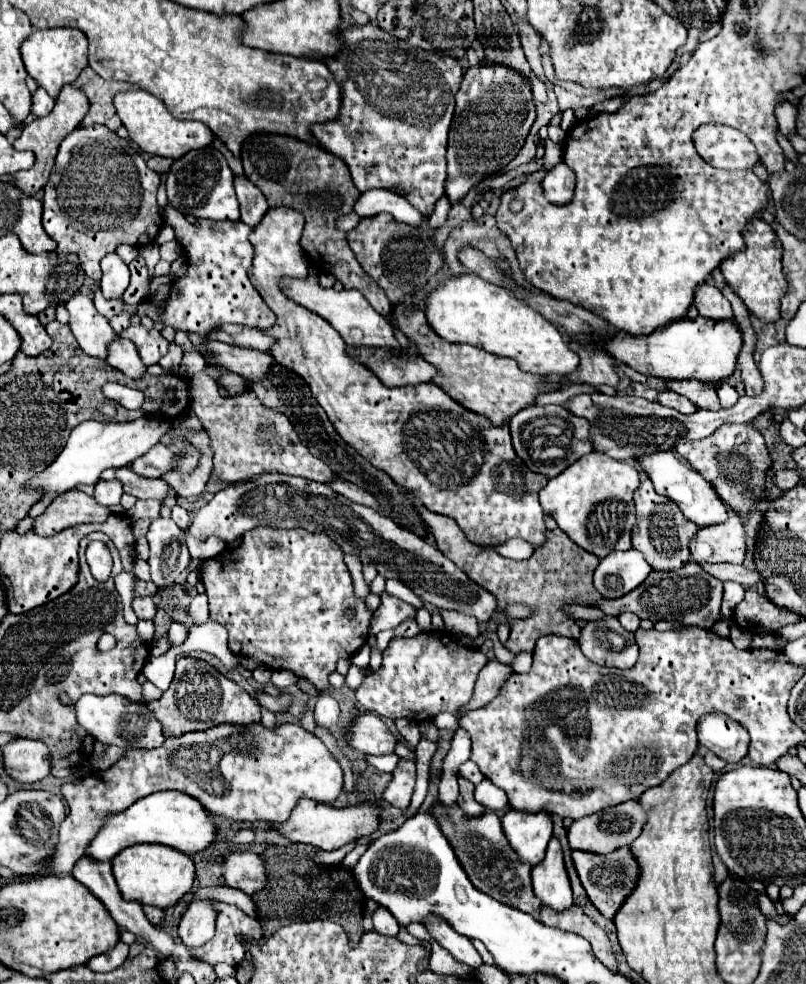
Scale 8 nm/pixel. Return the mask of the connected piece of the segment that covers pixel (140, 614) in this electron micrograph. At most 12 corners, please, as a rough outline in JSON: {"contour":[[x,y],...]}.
{"contour":[[135,598],[133,610],[139,620],[155,618],[153,598]]}

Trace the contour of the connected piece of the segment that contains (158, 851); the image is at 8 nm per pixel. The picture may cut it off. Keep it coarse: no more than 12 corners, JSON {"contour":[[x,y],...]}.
{"contour":[[135,844],[113,860],[121,896],[169,908],[193,886],[191,856]]}

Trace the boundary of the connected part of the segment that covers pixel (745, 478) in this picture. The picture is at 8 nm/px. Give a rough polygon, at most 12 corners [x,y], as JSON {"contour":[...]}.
{"contour":[[751,424],[673,448],[749,514],[773,460]]}

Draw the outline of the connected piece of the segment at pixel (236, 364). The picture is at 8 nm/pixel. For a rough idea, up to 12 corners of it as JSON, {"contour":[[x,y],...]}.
{"contour":[[209,340],[209,354],[247,382],[261,382],[273,366],[269,352]]}

